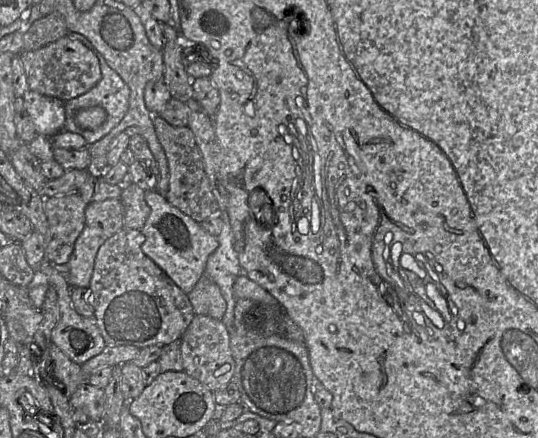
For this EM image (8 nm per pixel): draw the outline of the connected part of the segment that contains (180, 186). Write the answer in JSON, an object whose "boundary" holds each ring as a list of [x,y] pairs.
{"boundary":[[[154,115],[153,124],[168,161],[169,188],[166,193],[168,202],[198,223],[212,215],[220,214],[217,199],[205,170],[204,158],[192,130],[189,126],[173,126],[159,115]]]}

